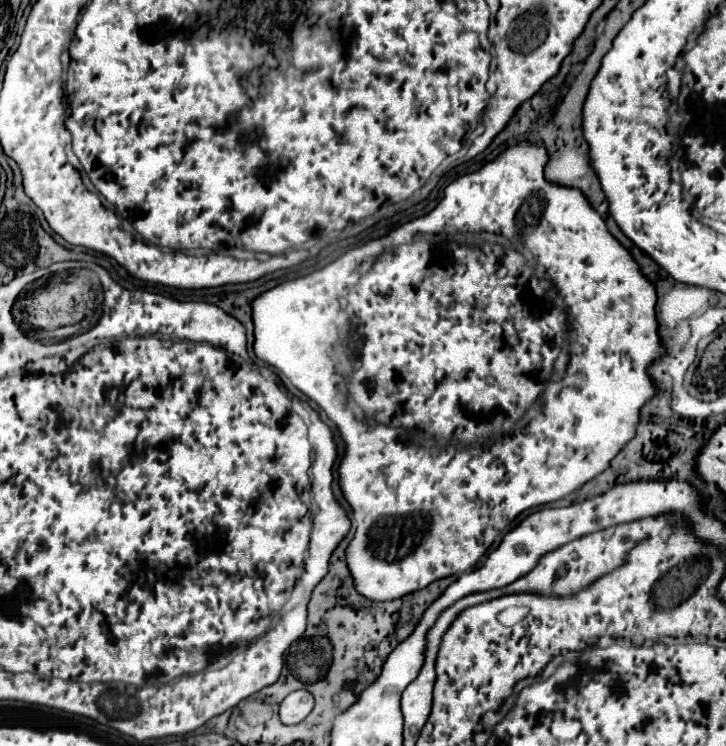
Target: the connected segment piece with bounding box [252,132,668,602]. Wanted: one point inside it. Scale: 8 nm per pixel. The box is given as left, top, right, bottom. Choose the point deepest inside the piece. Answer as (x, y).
(470, 349)

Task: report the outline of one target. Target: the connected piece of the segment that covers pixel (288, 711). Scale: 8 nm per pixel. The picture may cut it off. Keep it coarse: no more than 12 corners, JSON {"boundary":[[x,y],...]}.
{"boundary":[[308,690],[288,694],[280,704],[282,724],[302,722],[314,708]]}

